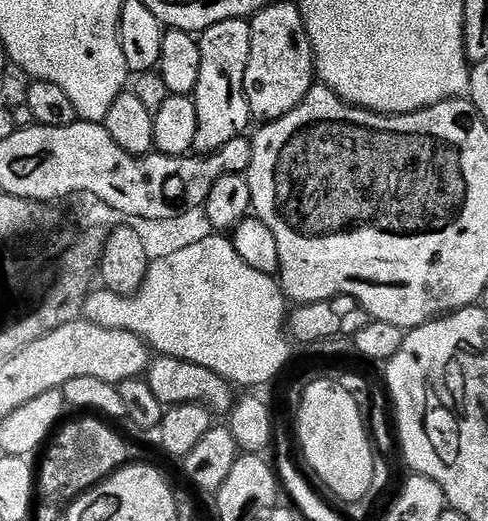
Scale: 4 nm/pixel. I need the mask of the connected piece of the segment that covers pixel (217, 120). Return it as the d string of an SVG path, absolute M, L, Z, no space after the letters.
M248 19L221 20L213 28L198 35L201 48L201 76L193 95L197 108L197 136L194 153L211 154L235 137L248 133L247 125L253 122L249 100L245 96L245 68L249 64L251 24Z

